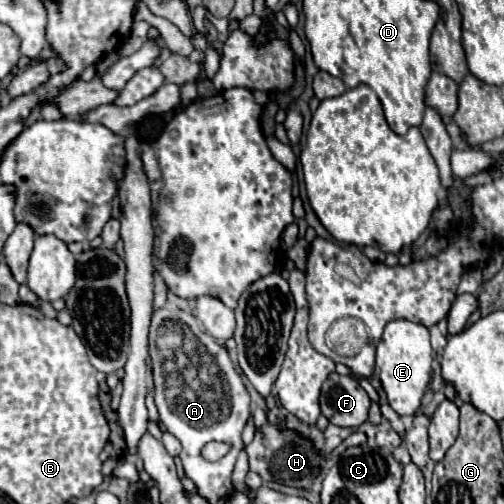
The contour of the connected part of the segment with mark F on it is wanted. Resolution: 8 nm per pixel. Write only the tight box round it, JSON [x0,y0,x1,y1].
[320,373,370,427]

